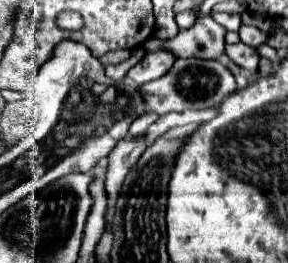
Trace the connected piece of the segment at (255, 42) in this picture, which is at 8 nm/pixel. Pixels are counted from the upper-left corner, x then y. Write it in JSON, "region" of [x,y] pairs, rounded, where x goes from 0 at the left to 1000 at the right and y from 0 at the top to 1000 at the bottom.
{"region":[[[840,95],[826,125],[833,125],[833,148],[840,148],[854,171],[875,171],[875,179],[896,179],[896,171],[924,163],[924,141],[931,141],[917,118],[903,118],[903,110],[889,110],[889,103],[854,103],[854,95]]]}

